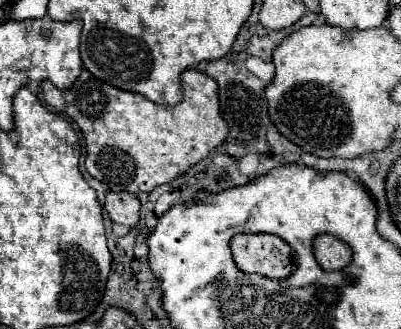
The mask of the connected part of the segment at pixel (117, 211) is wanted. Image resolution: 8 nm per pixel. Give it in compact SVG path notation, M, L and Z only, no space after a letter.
M109 191L105 197L105 209L113 223L121 223L125 227L135 227L139 223L139 199L125 191Z

